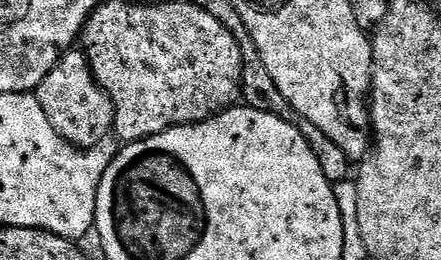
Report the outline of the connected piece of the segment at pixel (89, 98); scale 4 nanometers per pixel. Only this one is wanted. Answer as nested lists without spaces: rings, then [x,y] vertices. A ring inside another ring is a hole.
[[[64,53],[53,71],[45,75],[38,87],[37,96],[41,111],[49,115],[49,123],[53,123],[53,127],[67,140],[67,144],[77,145],[81,149],[93,149],[97,143],[112,136],[115,128],[115,105],[111,102],[110,95],[96,83],[86,53]]]

